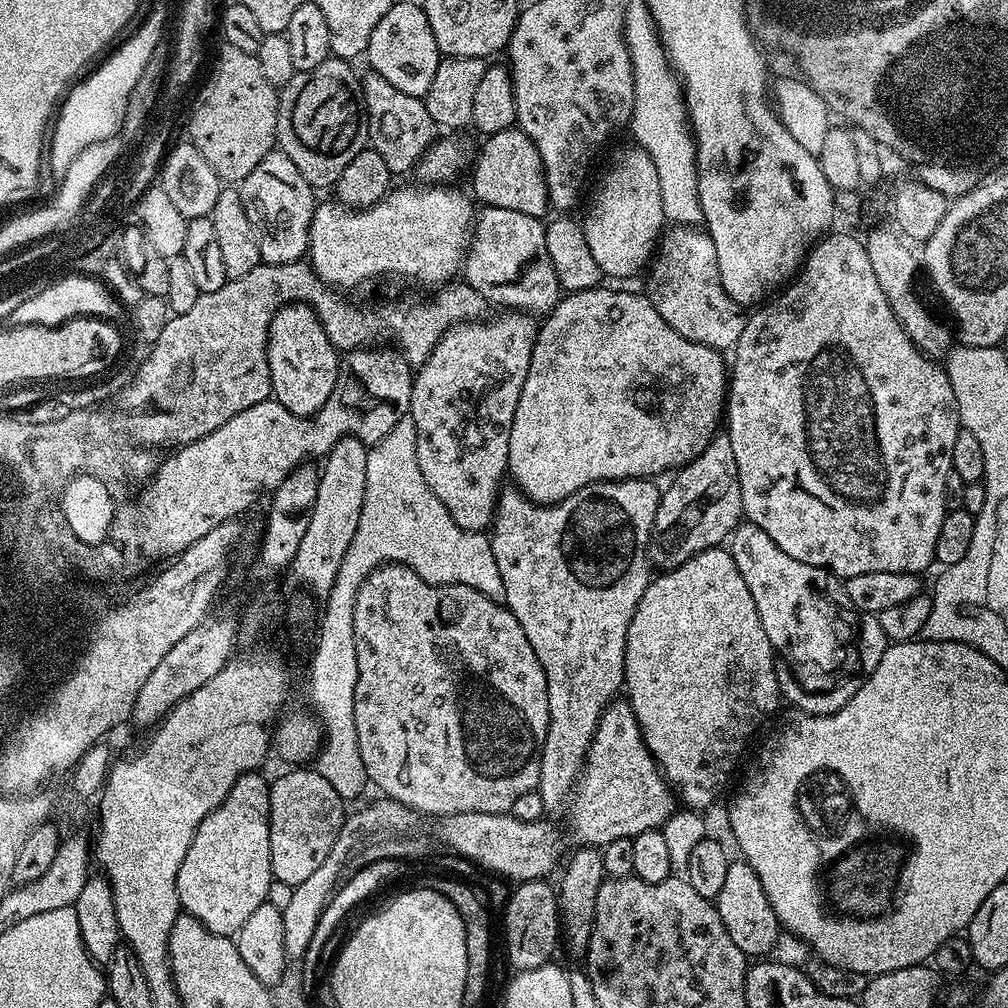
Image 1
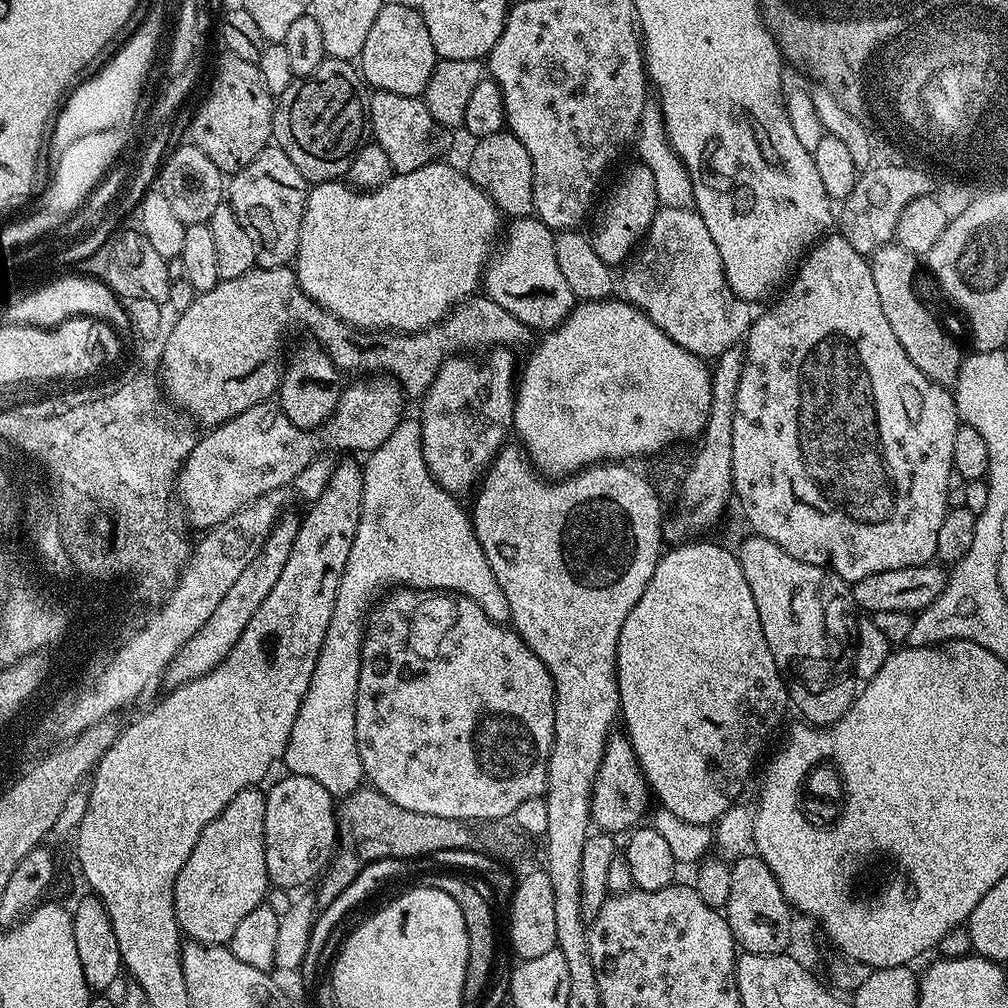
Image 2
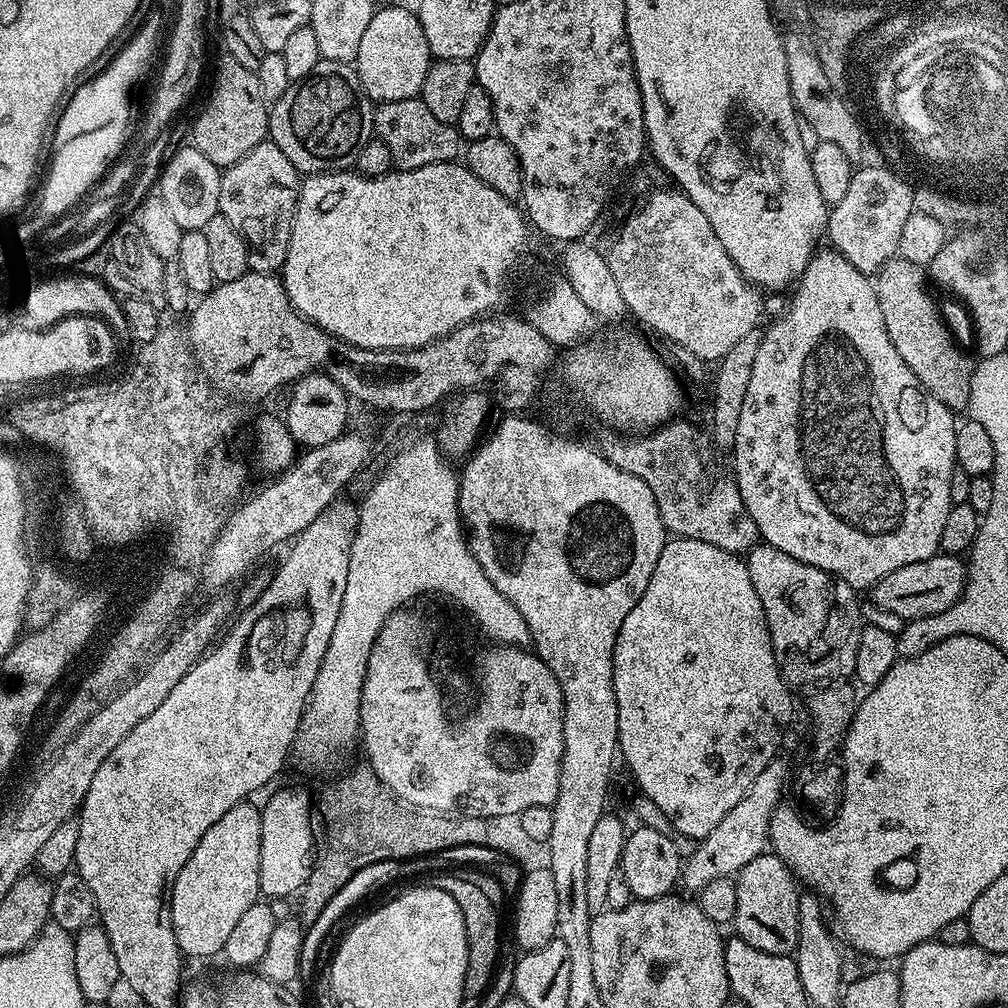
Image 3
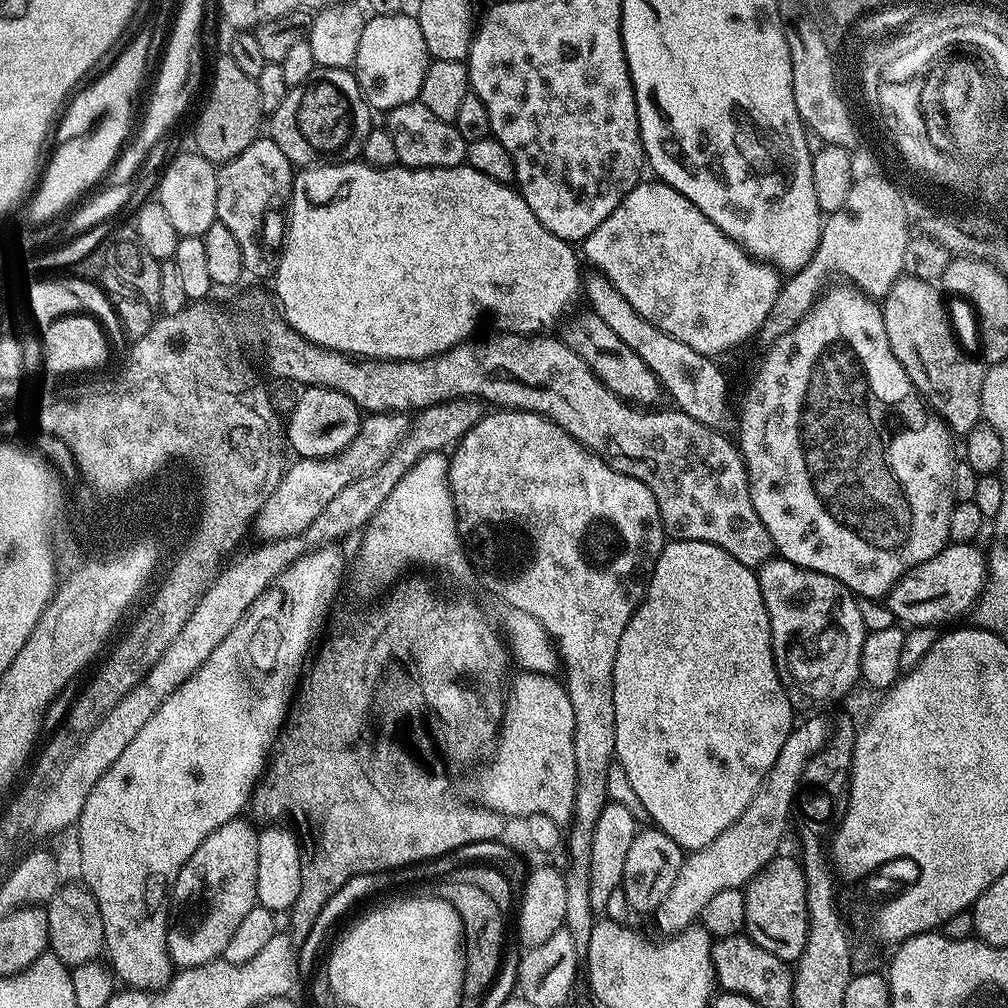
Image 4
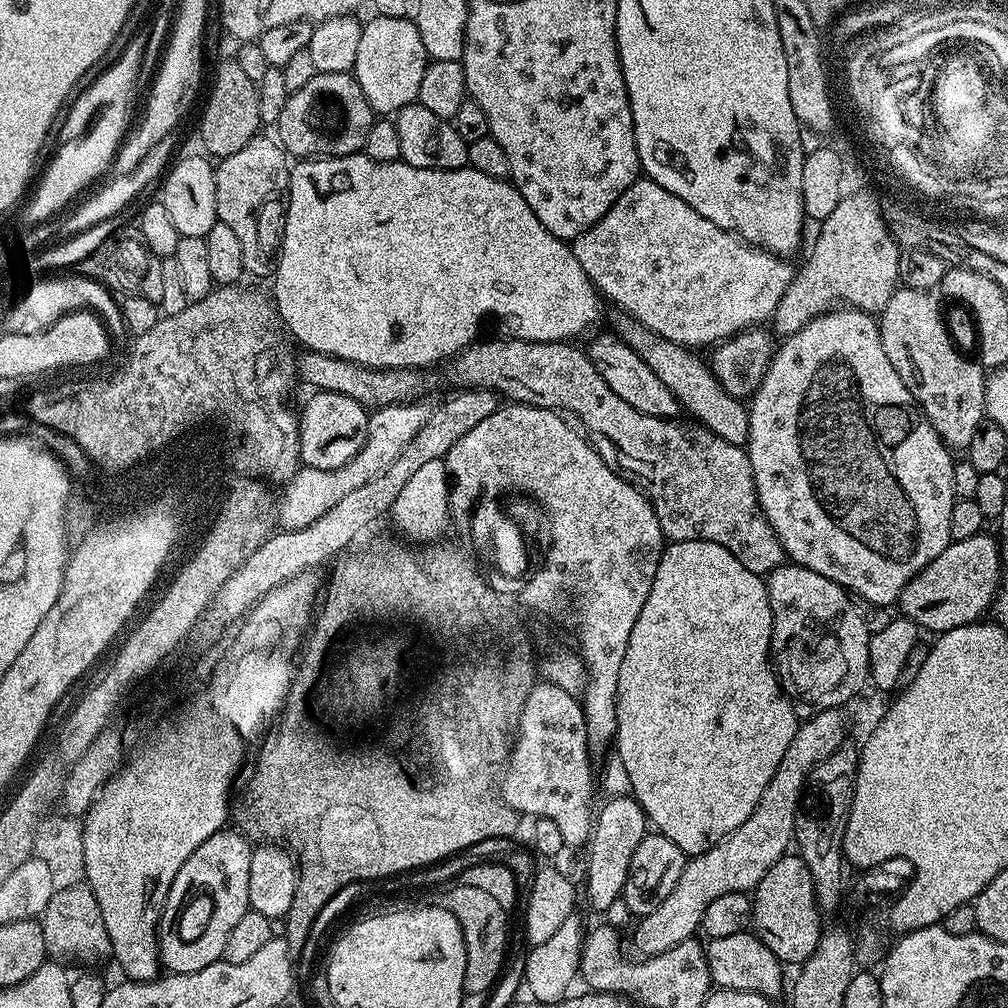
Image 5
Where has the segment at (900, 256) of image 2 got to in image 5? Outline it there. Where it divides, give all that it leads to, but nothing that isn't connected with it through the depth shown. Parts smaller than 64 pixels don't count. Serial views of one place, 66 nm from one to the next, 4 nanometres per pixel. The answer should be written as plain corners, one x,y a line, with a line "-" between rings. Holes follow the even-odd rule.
897,287
896,293
886,302
884,311
879,313
878,323
882,334
882,346
886,350
886,358
898,376
910,390
913,401
922,409
924,417
934,426
936,433
944,440
949,449
967,450
970,438
974,438
974,430
984,423
986,413
984,410
984,386
986,383
985,369
981,368
975,359
967,360
956,349
948,328
944,325
944,312
935,300
931,291
923,288

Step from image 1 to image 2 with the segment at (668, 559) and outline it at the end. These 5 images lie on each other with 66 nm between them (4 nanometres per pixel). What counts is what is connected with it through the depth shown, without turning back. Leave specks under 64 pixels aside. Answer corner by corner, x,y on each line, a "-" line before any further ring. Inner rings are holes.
743,343
722,350
722,354
715,357
714,363
711,365
712,401
710,402
708,421
698,440
700,449
697,450
688,473
679,481
680,501
676,504
676,513
669,520
667,517
662,524
662,536
669,545
675,546
691,541
693,538
703,537
700,535
707,528
714,527
723,518
728,503
733,503
734,402
738,394
738,382
742,382
743,365

